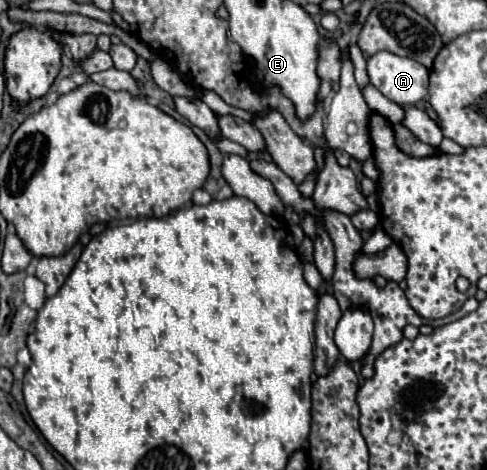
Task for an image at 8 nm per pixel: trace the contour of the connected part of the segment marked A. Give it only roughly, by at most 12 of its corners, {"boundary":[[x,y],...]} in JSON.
{"boundary":[[378,52],[368,78],[388,100],[412,106],[426,98],[430,70]]}

